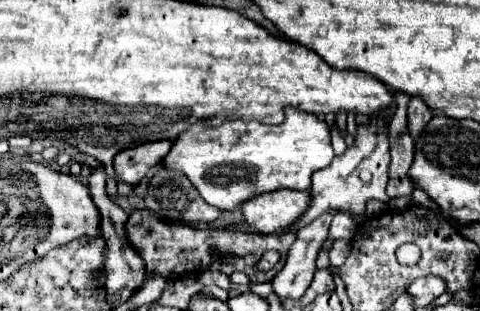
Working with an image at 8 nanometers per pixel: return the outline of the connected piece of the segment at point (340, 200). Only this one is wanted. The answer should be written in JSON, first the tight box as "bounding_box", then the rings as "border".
{"bounding_box":[284,118,391,232],"border":[[[372,118],[366,126],[358,126],[358,134],[354,138],[354,144],[346,148],[342,156],[336,156],[330,166],[314,172],[312,188],[310,188],[310,206],[308,210],[294,222],[284,232],[296,232],[298,228],[310,224],[324,212],[348,212],[352,216],[364,216],[366,212],[366,202],[368,200],[380,200],[389,203],[391,198],[386,194],[386,184],[388,184],[388,168],[390,168],[390,144],[388,144],[388,118]]]}

